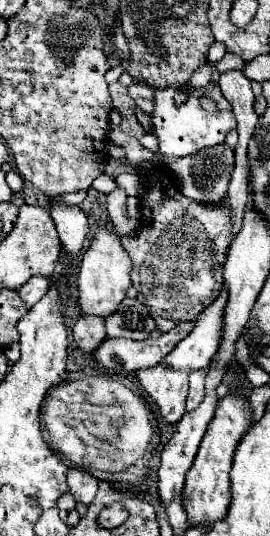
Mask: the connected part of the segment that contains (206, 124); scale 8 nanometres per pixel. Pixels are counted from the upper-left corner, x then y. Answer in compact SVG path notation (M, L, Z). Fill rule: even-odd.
M209 82L203 88L191 88L191 86L185 84L185 86L167 86L167 90L155 90L155 106L153 106L151 122L153 122L151 134L159 142L159 154L165 156L165 158L183 158L183 156L195 154L197 150L217 146L225 140L227 132L237 128L231 104L227 102L227 98L221 96L217 82ZM177 94L185 94L187 100L183 104L175 104L173 96L177 96ZM199 96L213 98L219 106L219 114L205 112L199 106L199 100L197 100Z

